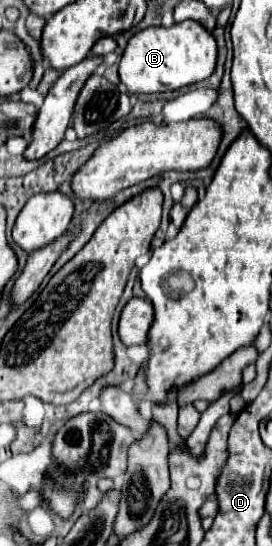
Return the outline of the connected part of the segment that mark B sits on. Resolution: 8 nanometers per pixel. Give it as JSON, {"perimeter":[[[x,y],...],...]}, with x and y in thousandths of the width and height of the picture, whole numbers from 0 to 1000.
{"perimeter":[[[680,37],[665,44],[607,48],[548,48],[504,59],[445,106],[438,139],[474,168],[555,172],[555,168],[614,168],[651,165],[739,147],[761,147],[790,132],[798,117],[798,77],[754,48],[717,37]]]}

